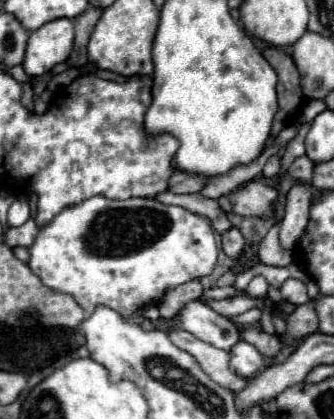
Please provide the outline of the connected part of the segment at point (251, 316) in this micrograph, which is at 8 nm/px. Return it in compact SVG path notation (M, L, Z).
M253 308L245 312L244 314L230 318L230 320L234 323L252 324L260 320L261 316L262 311L257 308Z

